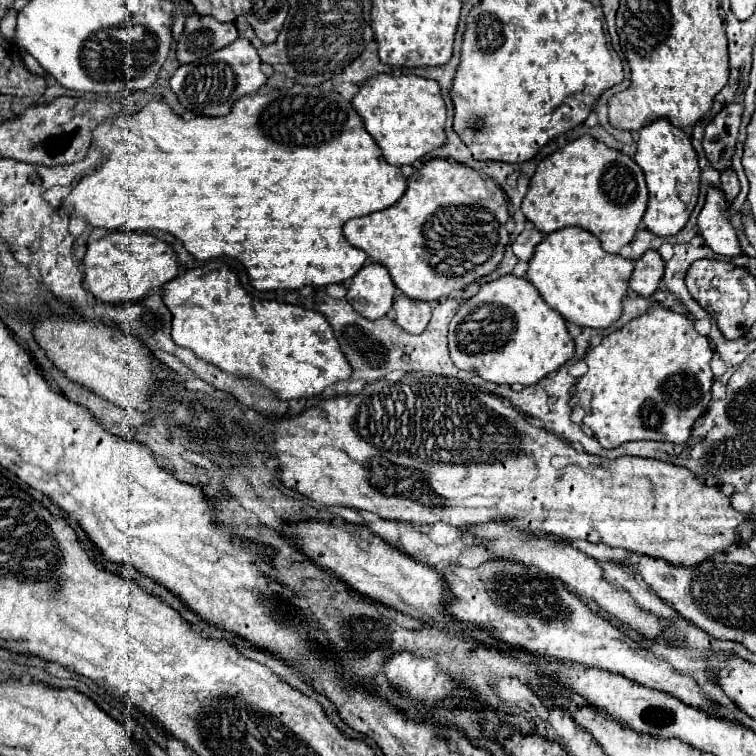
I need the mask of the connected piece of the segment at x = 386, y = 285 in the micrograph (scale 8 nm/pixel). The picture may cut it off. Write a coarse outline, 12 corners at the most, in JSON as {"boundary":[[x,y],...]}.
{"boundary":[[380,263],[348,285],[348,303],[366,319],[388,315],[396,285]]}

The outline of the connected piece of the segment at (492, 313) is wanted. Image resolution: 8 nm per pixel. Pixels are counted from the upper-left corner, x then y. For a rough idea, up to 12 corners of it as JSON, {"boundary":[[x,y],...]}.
{"boundary":[[528,279],[484,283],[450,323],[450,359],[534,385],[574,355]]}

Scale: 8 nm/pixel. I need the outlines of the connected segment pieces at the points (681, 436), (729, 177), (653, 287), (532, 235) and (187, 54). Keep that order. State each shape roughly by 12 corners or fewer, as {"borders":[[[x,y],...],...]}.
{"borders":[[[660,305],[584,355],[584,425],[604,449],[686,443],[712,353]],[[732,167],[720,173],[726,201],[734,201],[740,183]],[[646,251],[630,279],[630,289],[642,297],[658,291],[664,261]],[[524,229],[512,243],[520,261],[530,261],[544,235]],[[192,15],[176,59],[192,63],[238,39],[234,23]]]}

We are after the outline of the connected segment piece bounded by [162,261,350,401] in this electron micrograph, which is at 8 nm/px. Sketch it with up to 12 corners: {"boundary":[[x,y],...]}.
{"boundary":[[226,261],[162,289],[172,339],[280,401],[350,377],[324,315]]}

